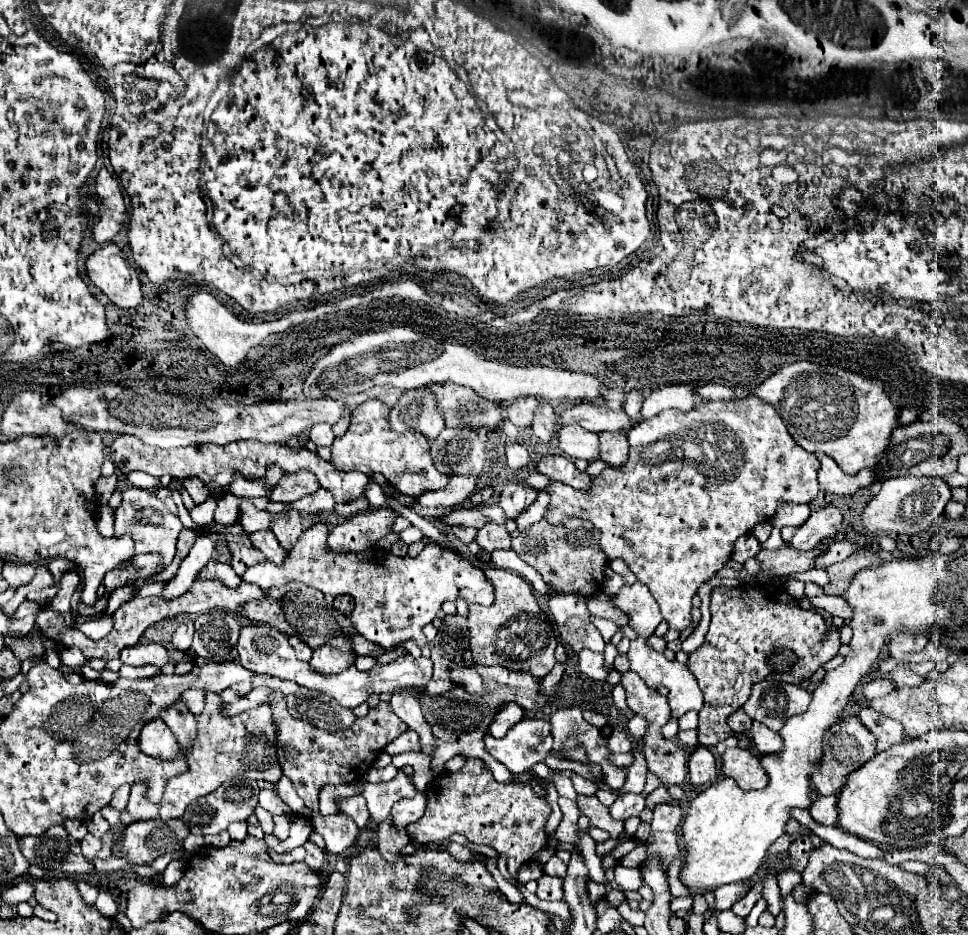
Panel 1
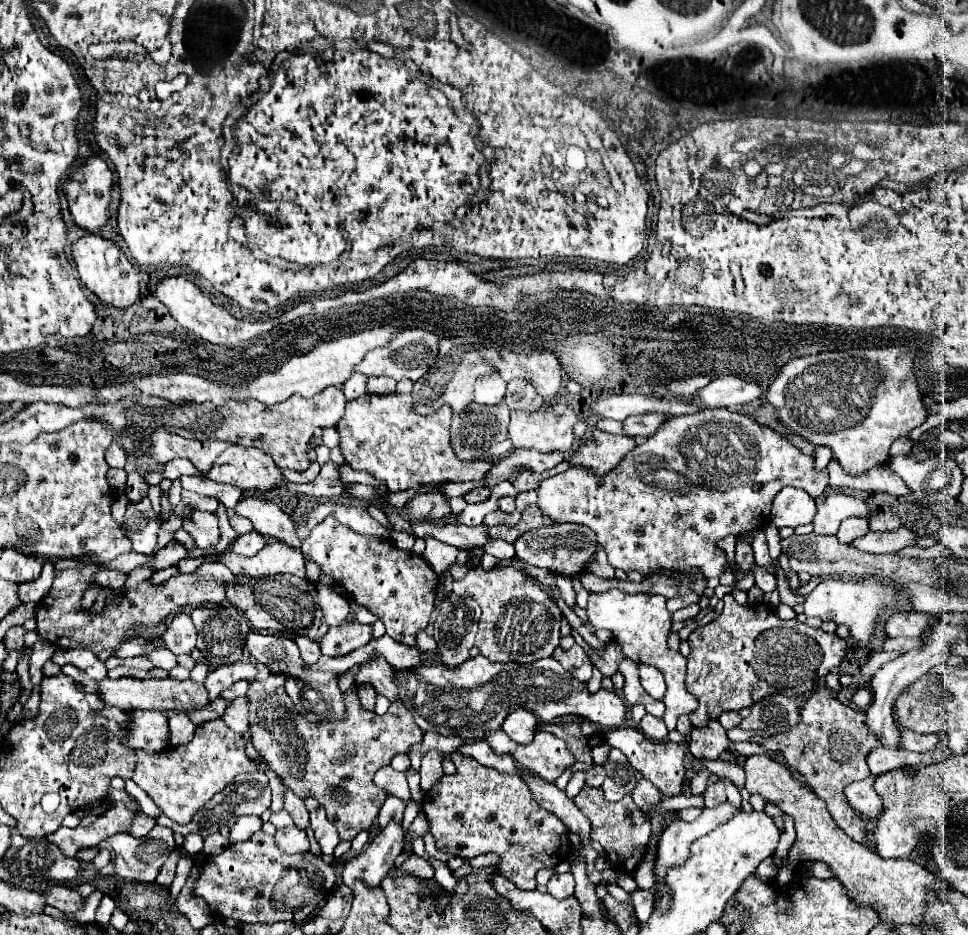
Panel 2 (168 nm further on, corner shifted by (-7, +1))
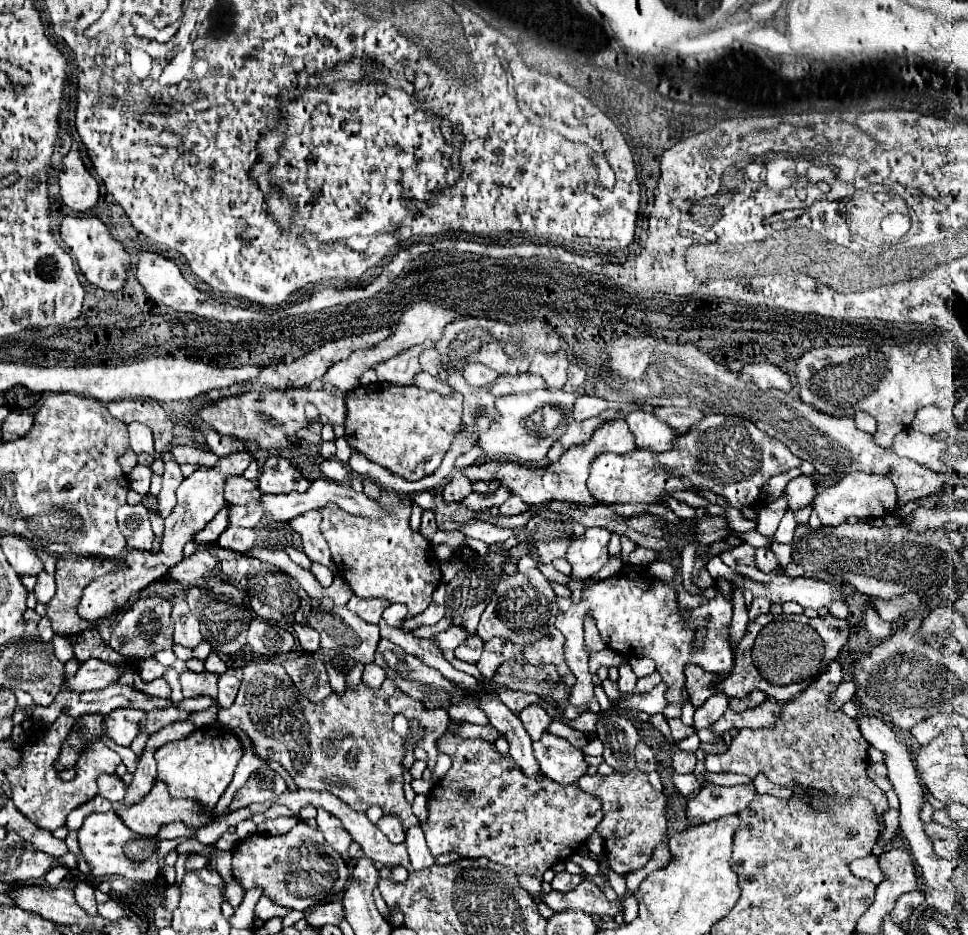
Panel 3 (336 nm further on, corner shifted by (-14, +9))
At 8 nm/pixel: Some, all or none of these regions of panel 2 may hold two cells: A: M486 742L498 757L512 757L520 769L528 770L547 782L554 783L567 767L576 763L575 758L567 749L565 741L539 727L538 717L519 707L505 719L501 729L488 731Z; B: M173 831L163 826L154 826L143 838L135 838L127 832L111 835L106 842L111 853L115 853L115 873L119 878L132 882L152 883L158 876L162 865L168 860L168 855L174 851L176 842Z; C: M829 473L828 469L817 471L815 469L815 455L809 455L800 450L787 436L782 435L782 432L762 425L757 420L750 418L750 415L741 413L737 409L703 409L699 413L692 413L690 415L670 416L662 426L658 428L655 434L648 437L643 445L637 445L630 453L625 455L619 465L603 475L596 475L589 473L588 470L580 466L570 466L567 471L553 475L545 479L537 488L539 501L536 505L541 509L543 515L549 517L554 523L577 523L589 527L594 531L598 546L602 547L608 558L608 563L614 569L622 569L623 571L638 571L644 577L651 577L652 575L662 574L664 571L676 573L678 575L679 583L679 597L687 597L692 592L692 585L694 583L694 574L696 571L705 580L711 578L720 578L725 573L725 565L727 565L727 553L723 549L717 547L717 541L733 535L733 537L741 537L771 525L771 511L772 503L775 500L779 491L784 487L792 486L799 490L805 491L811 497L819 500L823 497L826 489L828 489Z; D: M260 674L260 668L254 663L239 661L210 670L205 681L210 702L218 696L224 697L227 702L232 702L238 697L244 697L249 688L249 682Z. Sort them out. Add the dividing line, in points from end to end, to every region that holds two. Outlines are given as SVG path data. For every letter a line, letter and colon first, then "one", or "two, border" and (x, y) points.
A: two, border (538, 726), (532, 738), (526, 743), (512, 740), (500, 729)
B: one
C: one
D: two, border (248, 682), (245, 679), (239, 680), (225, 688), (220, 695)

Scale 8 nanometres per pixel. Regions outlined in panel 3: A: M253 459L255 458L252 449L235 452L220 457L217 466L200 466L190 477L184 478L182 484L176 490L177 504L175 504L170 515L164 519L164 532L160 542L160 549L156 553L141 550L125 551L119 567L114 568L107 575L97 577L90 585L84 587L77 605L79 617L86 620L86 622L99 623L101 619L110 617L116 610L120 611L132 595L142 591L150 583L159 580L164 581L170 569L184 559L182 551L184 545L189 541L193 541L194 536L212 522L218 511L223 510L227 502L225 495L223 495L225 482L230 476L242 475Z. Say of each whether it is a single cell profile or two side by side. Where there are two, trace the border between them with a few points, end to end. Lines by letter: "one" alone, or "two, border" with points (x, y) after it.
A: one

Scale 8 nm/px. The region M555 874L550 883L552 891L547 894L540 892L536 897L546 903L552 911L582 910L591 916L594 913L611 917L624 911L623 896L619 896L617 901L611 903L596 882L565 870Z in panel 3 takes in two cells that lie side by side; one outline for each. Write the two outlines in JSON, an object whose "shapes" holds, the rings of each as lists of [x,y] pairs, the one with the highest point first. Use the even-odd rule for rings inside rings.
{"shapes":[[[[565,870],[560,873],[555,873],[550,885],[552,890],[558,890],[562,893],[571,891],[582,883],[583,876],[566,872]]],[[[583,879],[578,887],[566,893],[558,890],[552,890],[547,894],[540,892],[536,899],[542,900],[554,912],[582,910],[591,916],[594,913],[615,917],[620,911],[624,911],[623,896],[619,896],[617,901],[609,902],[601,888],[590,879]]]]}

